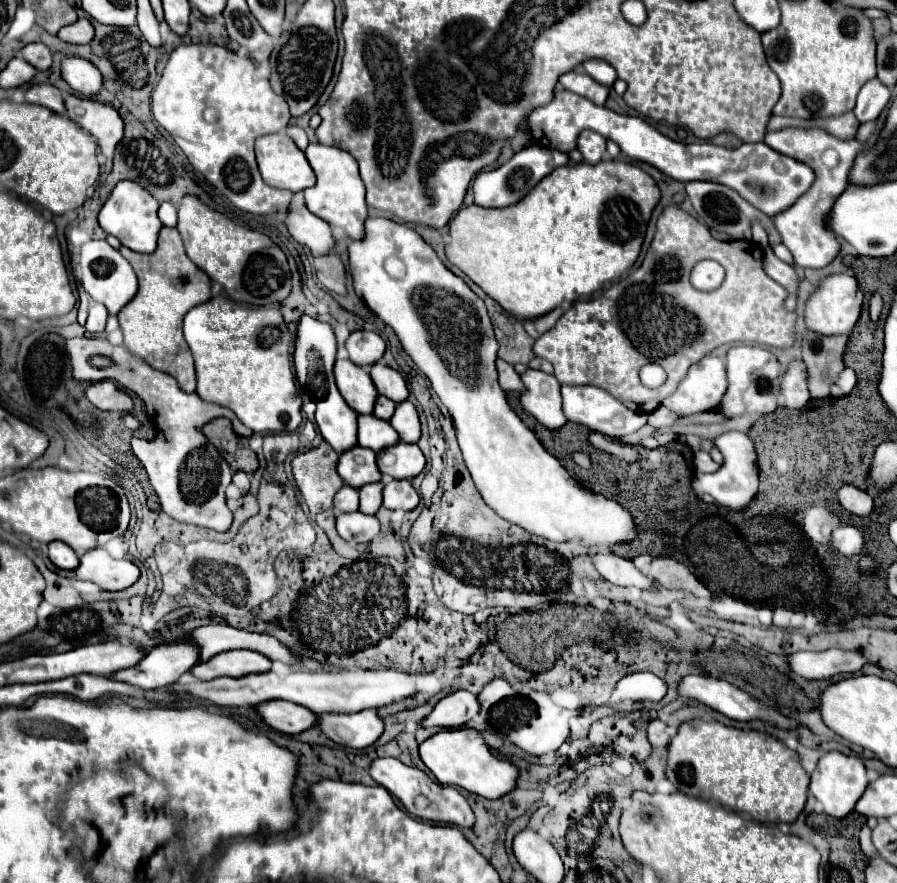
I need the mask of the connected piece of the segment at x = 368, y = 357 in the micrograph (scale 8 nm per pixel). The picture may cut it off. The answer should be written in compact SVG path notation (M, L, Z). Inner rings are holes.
M354 331L346 341L346 349L350 353L350 361L360 367L370 367L382 359L386 343L380 335L372 331Z

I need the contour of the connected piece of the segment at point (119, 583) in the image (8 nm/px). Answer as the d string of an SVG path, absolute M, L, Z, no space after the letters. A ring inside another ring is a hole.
M96 547L80 559L80 567L74 571L74 577L92 581L104 591L122 591L138 581L140 569L132 561L112 559L106 549Z

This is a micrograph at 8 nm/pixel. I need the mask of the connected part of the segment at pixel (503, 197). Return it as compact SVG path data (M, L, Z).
M540 145L522 149L522 151L514 153L514 157L508 163L500 165L498 169L492 169L492 171L482 171L474 179L474 201L476 201L476 205L482 205L482 207L512 205L518 199L522 199L532 187L536 187L536 183L542 177L552 173L552 169L562 167L566 163L568 163L568 155L562 151L556 151L556 149L548 149L548 147L540 147Z

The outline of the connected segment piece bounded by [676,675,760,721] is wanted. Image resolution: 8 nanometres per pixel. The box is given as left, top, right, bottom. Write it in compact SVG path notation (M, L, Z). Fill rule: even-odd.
M686 675L678 681L676 691L678 697L704 703L710 709L736 721L750 721L760 717L758 713L760 703L754 697L730 685L728 681L714 679L710 675Z

